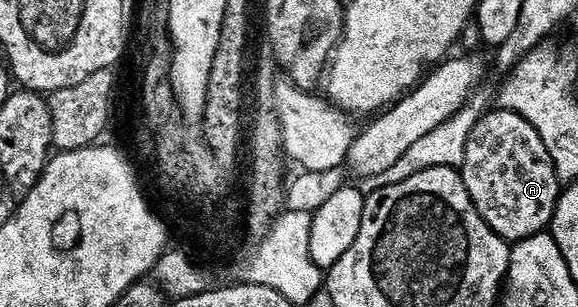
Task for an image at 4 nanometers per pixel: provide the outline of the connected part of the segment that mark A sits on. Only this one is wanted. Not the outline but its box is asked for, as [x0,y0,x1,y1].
[461,108,561,243]

